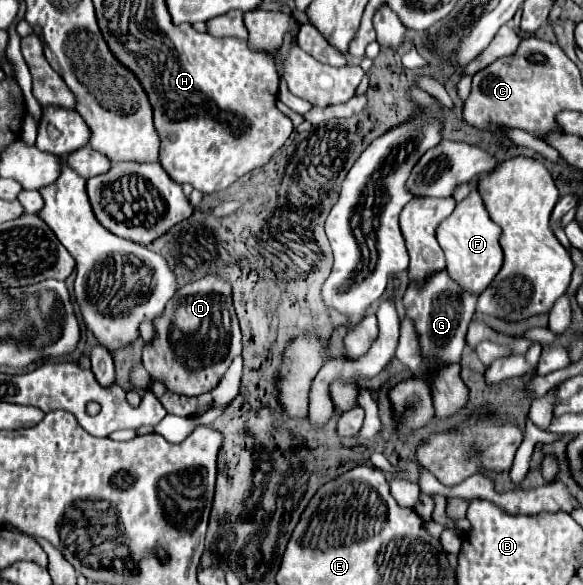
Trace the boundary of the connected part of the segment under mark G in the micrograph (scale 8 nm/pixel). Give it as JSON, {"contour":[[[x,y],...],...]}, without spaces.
{"contour":[[[447,269],[439,271],[439,275],[431,275],[431,279],[423,283],[423,291],[415,291],[411,285],[407,287],[403,305],[407,317],[415,321],[427,367],[435,367],[439,363],[459,363],[461,351],[465,347],[465,333],[475,313],[475,301],[477,295],[463,291],[463,287],[459,287],[459,283],[447,275]]]}

